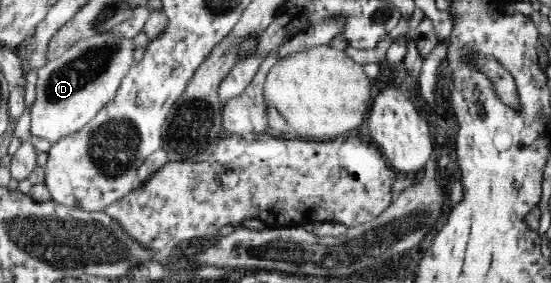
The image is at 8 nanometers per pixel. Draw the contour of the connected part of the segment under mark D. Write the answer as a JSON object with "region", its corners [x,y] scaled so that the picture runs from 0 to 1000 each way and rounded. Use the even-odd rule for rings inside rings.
{"region":[[[191,113],[140,145],[114,194],[71,240],[65,343],[56,385],[56,477],[83,491],[96,512],[158,445],[192,364],[209,350],[220,279],[245,230],[245,177],[238,134]]]}

